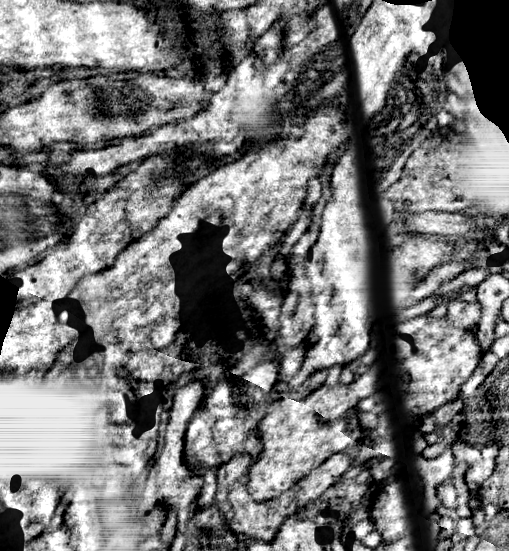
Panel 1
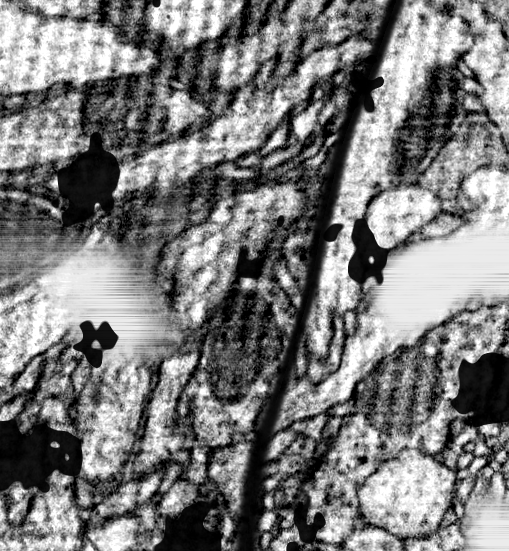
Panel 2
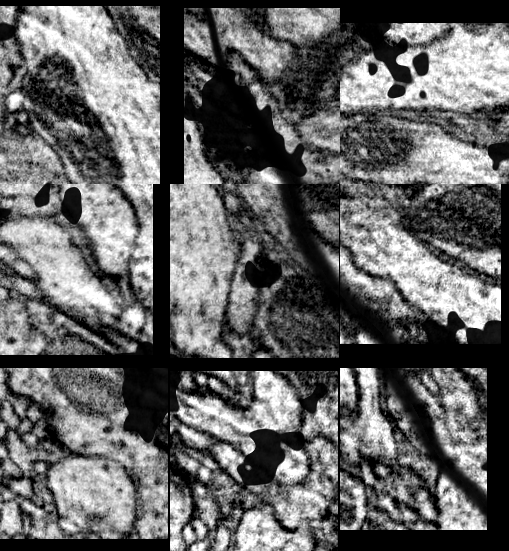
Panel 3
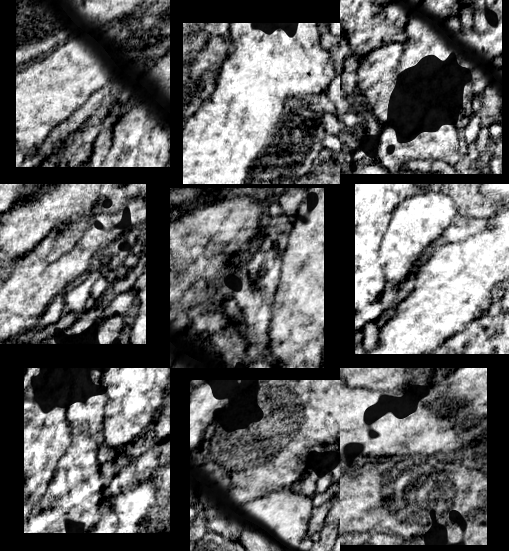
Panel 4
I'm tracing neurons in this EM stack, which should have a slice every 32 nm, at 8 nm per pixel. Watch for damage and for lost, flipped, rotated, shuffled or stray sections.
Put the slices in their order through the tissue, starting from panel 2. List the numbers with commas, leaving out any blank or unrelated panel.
2, 4, 3, 1

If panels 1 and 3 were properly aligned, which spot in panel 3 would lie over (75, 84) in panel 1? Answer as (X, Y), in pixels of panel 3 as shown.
(411, 127)

